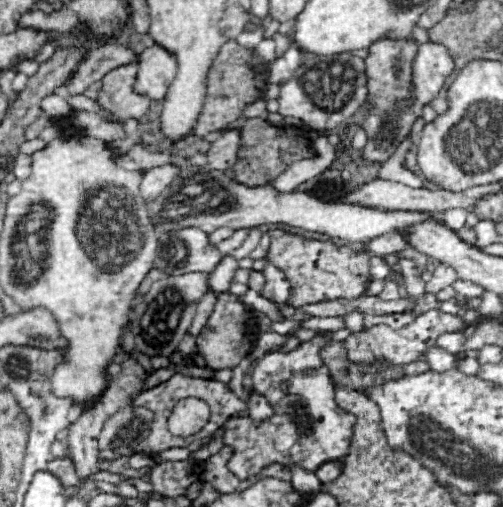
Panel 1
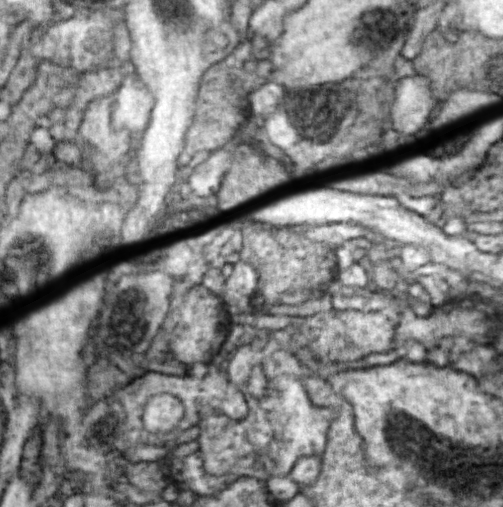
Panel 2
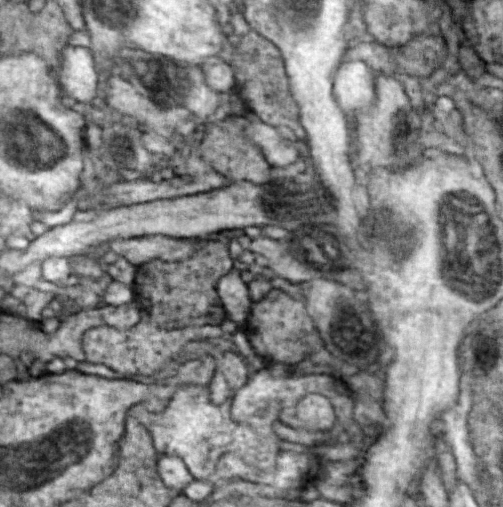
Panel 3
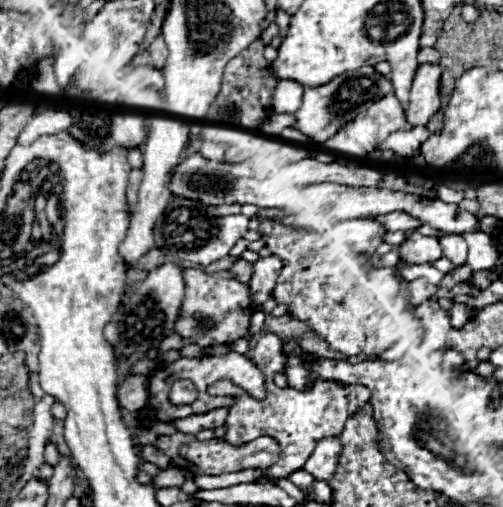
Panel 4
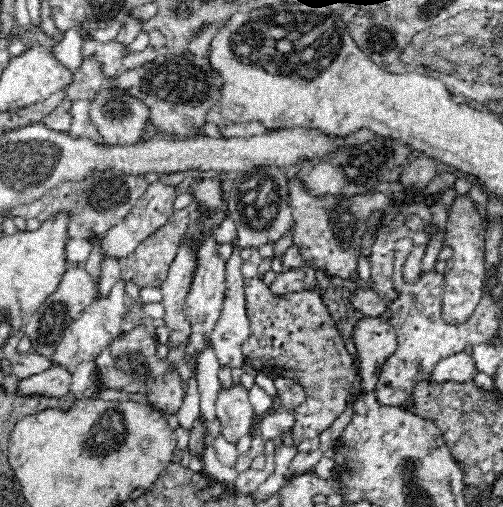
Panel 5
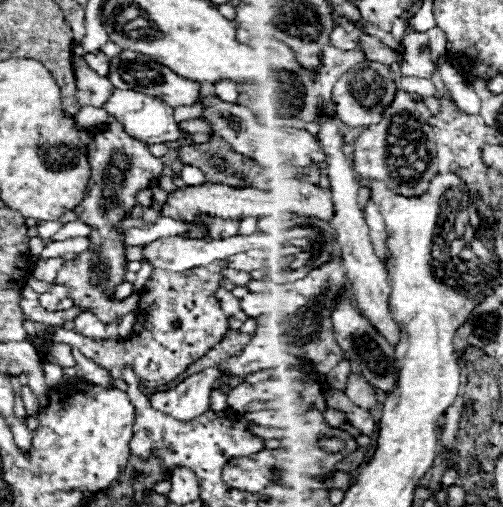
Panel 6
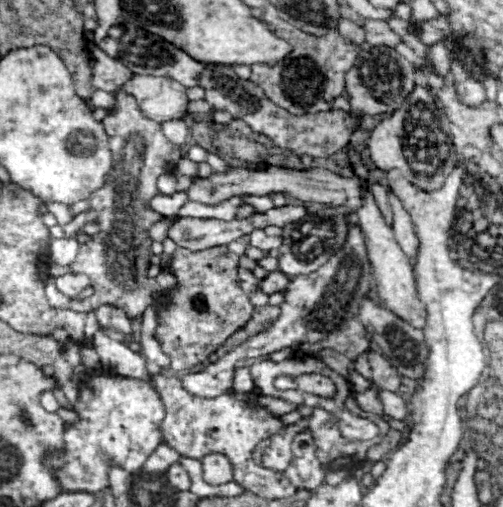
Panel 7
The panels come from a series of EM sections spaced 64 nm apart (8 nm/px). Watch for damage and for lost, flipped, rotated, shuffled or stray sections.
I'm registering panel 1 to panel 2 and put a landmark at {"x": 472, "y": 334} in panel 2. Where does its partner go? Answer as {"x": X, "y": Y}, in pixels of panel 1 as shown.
{"x": 501, "y": 347}

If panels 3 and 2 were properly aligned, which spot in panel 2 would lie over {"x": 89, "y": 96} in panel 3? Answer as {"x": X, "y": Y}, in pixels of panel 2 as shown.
{"x": 399, "y": 128}

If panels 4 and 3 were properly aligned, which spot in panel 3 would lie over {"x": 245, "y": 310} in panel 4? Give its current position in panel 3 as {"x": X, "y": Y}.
{"x": 254, "y": 329}

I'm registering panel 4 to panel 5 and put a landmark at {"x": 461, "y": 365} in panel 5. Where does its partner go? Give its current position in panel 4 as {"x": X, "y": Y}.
{"x": 316, "y": 467}

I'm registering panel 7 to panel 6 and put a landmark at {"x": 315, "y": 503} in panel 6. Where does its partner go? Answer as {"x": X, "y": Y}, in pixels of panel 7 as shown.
{"x": 347, "y": 490}

